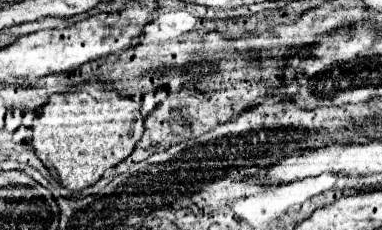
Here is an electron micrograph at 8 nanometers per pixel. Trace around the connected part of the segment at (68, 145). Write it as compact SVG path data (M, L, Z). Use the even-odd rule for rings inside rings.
M90 77L66 93L50 95L34 121L32 147L50 173L70 191L96 183L106 169L124 161L144 133L144 117L134 97L122 97L112 81Z

